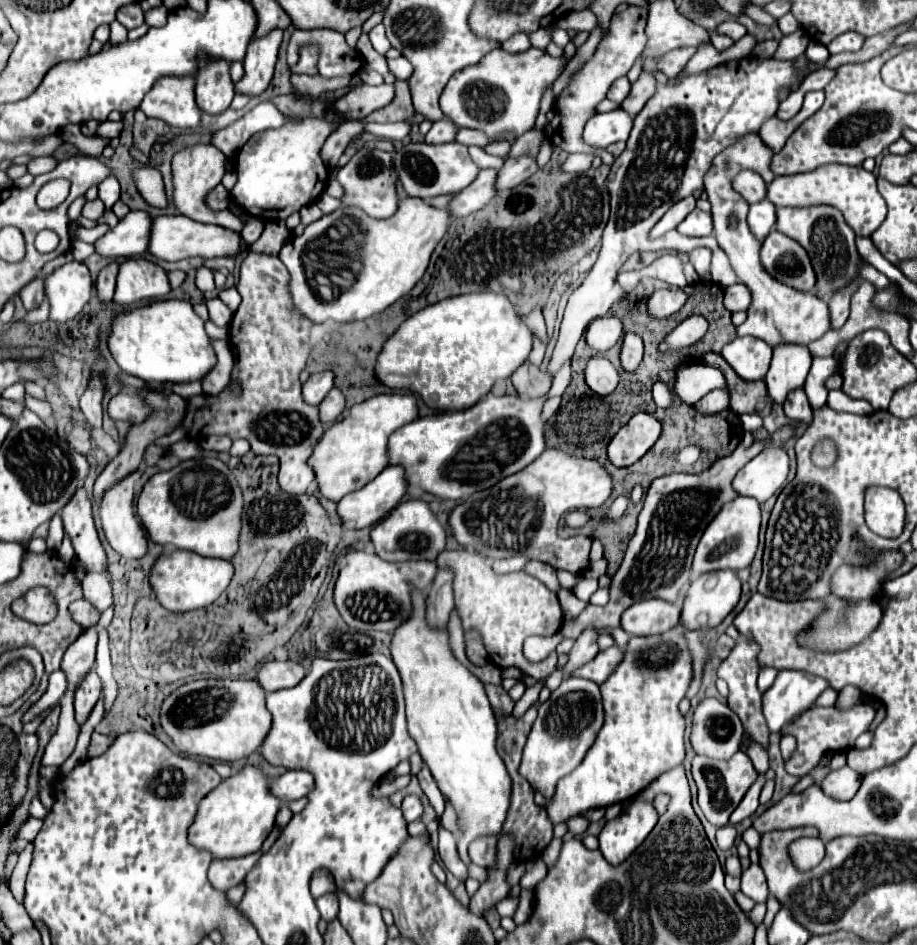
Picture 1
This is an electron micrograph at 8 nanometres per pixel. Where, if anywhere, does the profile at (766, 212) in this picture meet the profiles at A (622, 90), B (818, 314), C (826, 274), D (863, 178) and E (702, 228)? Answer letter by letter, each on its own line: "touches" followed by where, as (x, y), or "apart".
A: apart
B: touches (749, 226)
C: touches (775, 217)
D: touches (771, 202)
E: apart

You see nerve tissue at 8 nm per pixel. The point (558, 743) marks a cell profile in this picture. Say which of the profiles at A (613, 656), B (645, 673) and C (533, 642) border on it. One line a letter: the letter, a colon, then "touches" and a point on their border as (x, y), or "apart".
A: touches (586, 679)
B: touches (591, 744)
C: apart

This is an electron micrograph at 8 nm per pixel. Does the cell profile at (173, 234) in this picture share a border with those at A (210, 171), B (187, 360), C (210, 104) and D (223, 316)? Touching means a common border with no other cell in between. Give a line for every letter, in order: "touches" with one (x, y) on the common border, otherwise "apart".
A: touches (210, 223)
B: apart
C: apart
D: apart

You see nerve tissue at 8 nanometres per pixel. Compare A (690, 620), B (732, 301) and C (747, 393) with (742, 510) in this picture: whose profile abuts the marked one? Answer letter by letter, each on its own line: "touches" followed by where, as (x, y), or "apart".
A: touches (718, 569)
B: apart
C: apart

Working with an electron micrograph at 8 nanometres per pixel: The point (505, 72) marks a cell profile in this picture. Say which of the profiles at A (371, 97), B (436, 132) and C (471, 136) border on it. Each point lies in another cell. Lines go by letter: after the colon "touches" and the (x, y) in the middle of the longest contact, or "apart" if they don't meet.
A: apart
B: touches (451, 121)
C: touches (476, 129)

